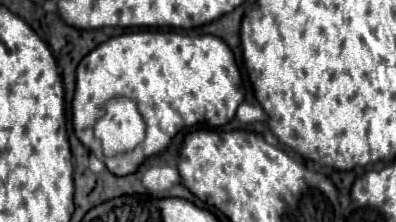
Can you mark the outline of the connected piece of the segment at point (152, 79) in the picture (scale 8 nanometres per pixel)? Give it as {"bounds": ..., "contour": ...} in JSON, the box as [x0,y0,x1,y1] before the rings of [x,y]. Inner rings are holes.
{"bounds":[73,31,243,177],"contour":[[[175,31],[125,33],[101,43],[79,63],[73,97],[73,129],[79,141],[99,157],[113,175],[125,177],[135,173],[149,157],[167,151],[179,129],[215,129],[227,125],[235,119],[243,99],[241,73],[231,49],[219,37],[189,37]],[[117,95],[131,97],[139,103],[139,111],[147,123],[147,137],[133,151],[109,159],[101,153],[101,145],[93,137],[93,123],[103,115],[101,105]]]}

